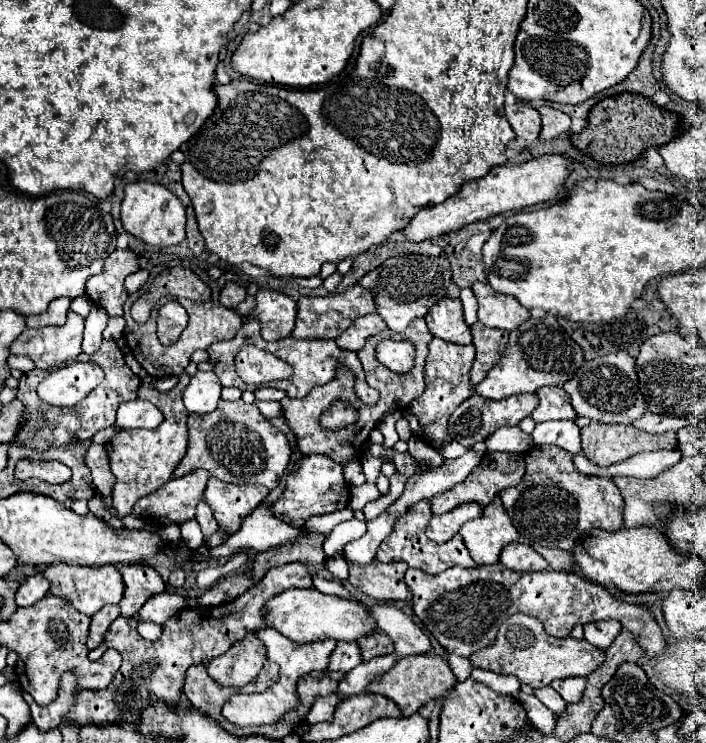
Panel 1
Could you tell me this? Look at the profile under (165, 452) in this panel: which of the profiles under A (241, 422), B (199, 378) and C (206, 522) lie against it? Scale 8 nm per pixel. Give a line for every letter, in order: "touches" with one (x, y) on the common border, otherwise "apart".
A: touches (187, 445)
B: touches (182, 397)
C: apart

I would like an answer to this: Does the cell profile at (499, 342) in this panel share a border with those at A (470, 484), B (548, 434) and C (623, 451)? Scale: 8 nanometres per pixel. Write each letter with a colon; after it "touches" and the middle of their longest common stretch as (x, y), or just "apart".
A: apart
B: apart
C: apart

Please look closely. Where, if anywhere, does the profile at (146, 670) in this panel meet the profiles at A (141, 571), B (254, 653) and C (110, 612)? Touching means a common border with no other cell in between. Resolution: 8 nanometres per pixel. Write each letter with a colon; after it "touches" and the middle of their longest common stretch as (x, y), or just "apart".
A: touches (127, 616)
B: touches (230, 647)
C: touches (109, 626)

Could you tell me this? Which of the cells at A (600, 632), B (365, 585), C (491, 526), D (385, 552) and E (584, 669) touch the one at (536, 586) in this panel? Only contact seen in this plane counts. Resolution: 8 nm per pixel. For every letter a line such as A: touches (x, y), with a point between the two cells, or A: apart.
A: touches (605, 620)
B: touches (405, 581)
C: touches (487, 564)
D: touches (441, 571)
E: touches (529, 615)

